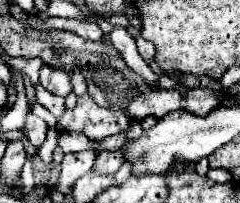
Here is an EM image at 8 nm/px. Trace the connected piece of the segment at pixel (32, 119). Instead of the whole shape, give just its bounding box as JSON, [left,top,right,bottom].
[22,112,48,147]

